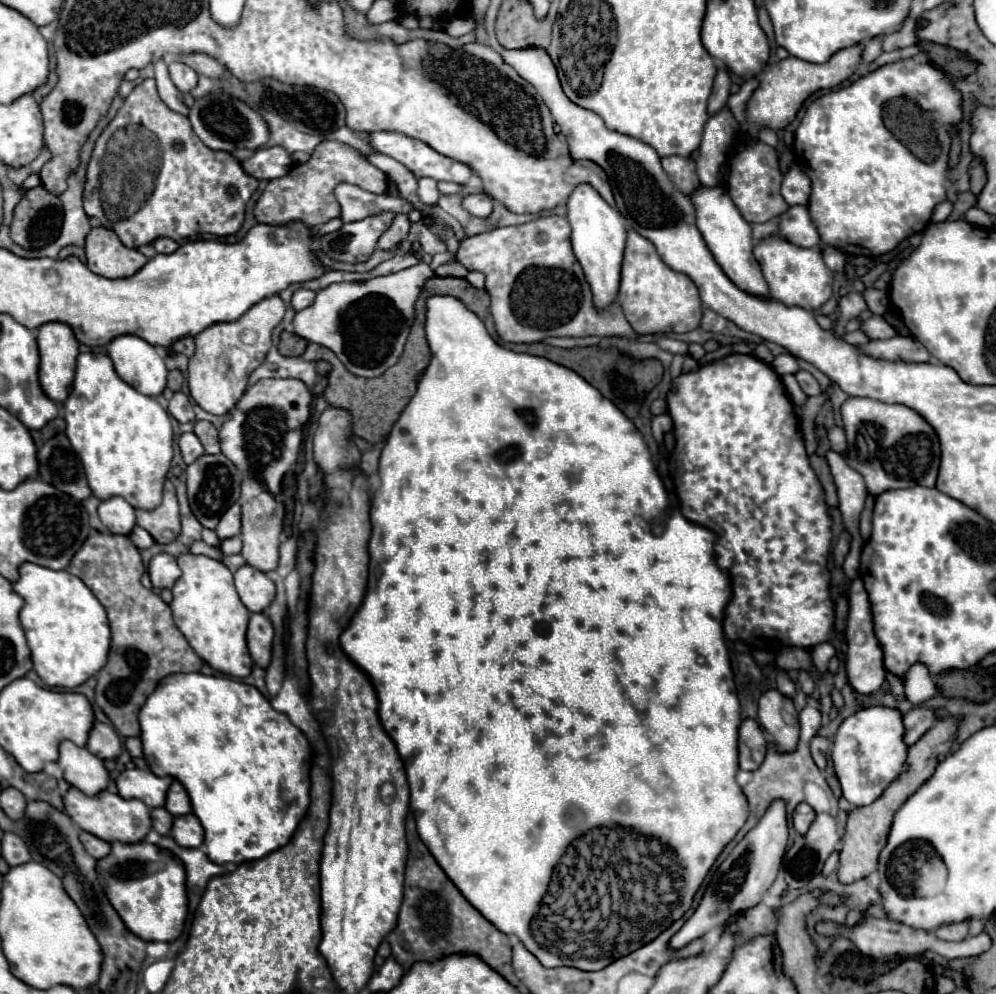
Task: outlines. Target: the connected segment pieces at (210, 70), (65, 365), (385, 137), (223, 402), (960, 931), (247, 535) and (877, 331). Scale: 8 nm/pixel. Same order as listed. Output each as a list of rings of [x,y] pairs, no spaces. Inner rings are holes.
[[[182,53],[176,59],[180,63],[190,65],[196,73],[202,73],[202,75],[208,75],[208,77],[220,77],[224,73],[224,67],[216,59],[212,59],[204,53],[186,53],[186,55]]]
[[[44,323],[38,329],[38,349],[40,385],[52,401],[64,403],[74,381],[78,339],[66,323]]]
[[[374,131],[374,133],[368,133],[368,143],[382,155],[388,155],[392,159],[396,159],[398,163],[402,163],[406,169],[412,171],[412,175],[416,179],[422,179],[422,177],[432,177],[436,181],[454,181],[454,183],[468,183],[468,179],[474,175],[474,171],[456,161],[456,159],[450,159],[446,155],[440,155],[438,151],[434,151],[432,147],[428,147],[426,143],[418,141],[418,139],[412,139],[412,137],[406,137],[404,133],[392,133],[392,131]]]
[[[278,295],[266,297],[232,323],[214,323],[194,337],[196,353],[188,361],[188,385],[194,401],[208,413],[224,415],[224,407],[234,407],[246,389],[248,375],[264,363],[272,347],[272,329],[284,317],[284,303]]]
[[[956,923],[950,927],[940,927],[938,931],[934,931],[934,935],[942,941],[962,941],[968,935],[968,923]]]
[[[270,519],[270,525],[242,527],[242,557],[254,569],[268,573],[278,567],[278,535],[280,535],[280,519]]]
[[[878,315],[864,319],[860,329],[866,333],[868,339],[890,339],[896,335],[896,331],[884,321],[884,317],[878,317]]]

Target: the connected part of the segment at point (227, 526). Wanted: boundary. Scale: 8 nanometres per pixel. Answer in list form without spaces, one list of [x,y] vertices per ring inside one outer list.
[[[234,505],[234,507],[230,507],[230,509],[222,515],[222,519],[220,519],[218,527],[216,527],[218,539],[224,541],[224,539],[228,539],[228,537],[240,535],[240,525],[242,525],[242,523],[240,523],[240,507]]]

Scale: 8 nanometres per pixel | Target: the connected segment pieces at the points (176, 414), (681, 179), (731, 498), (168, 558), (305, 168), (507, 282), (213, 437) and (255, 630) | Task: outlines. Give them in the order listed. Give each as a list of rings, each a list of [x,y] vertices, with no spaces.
[[[174,393],[174,397],[170,399],[170,405],[168,405],[168,411],[170,415],[178,421],[178,423],[188,423],[188,421],[194,421],[194,409],[192,409],[192,401],[188,399],[188,395],[184,393]]]
[[[678,155],[664,157],[662,167],[670,175],[670,179],[674,179],[674,185],[680,191],[686,191],[686,195],[692,195],[700,187],[696,163],[692,157],[678,157]]]
[[[728,355],[694,373],[676,377],[674,391],[668,393],[666,401],[676,433],[676,459],[672,459],[670,471],[680,497],[682,515],[710,529],[718,537],[718,549],[730,549],[738,557],[738,567],[728,569],[732,587],[740,589],[732,589],[732,599],[724,609],[726,637],[732,641],[760,637],[772,639],[778,645],[804,649],[828,641],[834,625],[834,607],[828,591],[830,575],[826,567],[832,519],[824,503],[824,491],[808,463],[800,423],[780,375],[752,355]]]
[[[158,553],[150,559],[150,565],[148,565],[148,575],[150,575],[150,581],[154,585],[154,589],[170,589],[176,579],[180,577],[180,569],[176,565],[176,559],[168,553]]]
[[[322,141],[314,149],[308,163],[296,165],[282,179],[268,181],[254,207],[254,215],[258,223],[266,225],[290,225],[292,221],[302,221],[308,227],[324,225],[340,215],[340,207],[334,197],[334,189],[340,183],[350,183],[376,195],[388,191],[388,177],[380,169],[370,165],[358,151],[340,141]]]
[[[550,215],[550,217],[540,217],[536,221],[530,221],[526,225],[498,227],[488,233],[466,237],[458,245],[456,259],[468,271],[480,271],[486,275],[486,291],[492,299],[490,311],[496,323],[496,331],[504,341],[536,343],[546,337],[586,337],[586,335],[598,335],[598,337],[618,335],[618,337],[636,339],[636,331],[626,321],[618,303],[612,303],[602,311],[594,307],[590,287],[582,275],[580,263],[574,259],[574,253],[572,253],[570,225],[566,217]]]
[[[196,421],[194,425],[194,435],[200,439],[204,453],[220,453],[220,443],[218,443],[218,429],[208,423],[208,421]]]
[[[250,615],[250,623],[248,623],[248,633],[246,633],[246,641],[248,641],[248,651],[252,655],[252,661],[266,669],[270,663],[270,653],[272,653],[272,639],[274,639],[274,629],[272,623],[262,615]]]

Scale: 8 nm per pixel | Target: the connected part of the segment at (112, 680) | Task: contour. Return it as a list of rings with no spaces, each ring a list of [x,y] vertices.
[[[92,531],[66,571],[80,577],[90,587],[96,599],[104,605],[110,621],[112,645],[106,665],[96,673],[96,705],[112,721],[118,735],[138,737],[138,711],[148,699],[146,695],[150,695],[158,681],[170,673],[200,671],[202,659],[194,653],[174,625],[172,611],[160,599],[160,595],[142,587],[140,577],[144,573],[144,565],[138,547],[134,547],[126,535]]]

